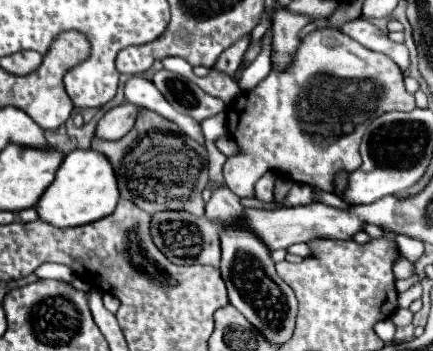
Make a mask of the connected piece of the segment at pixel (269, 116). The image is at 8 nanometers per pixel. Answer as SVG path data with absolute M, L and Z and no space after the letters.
M316 29L302 39L294 57L294 65L286 73L272 73L260 81L244 101L244 93L228 109L228 131L238 143L240 153L224 163L224 181L240 198L253 198L256 181L270 169L292 175L296 183L316 185L332 191L332 179L340 169L354 171L360 161L360 141L370 121L386 111L412 111L414 95L406 91L404 77L398 65L376 51L370 51L340 33L338 29Z

